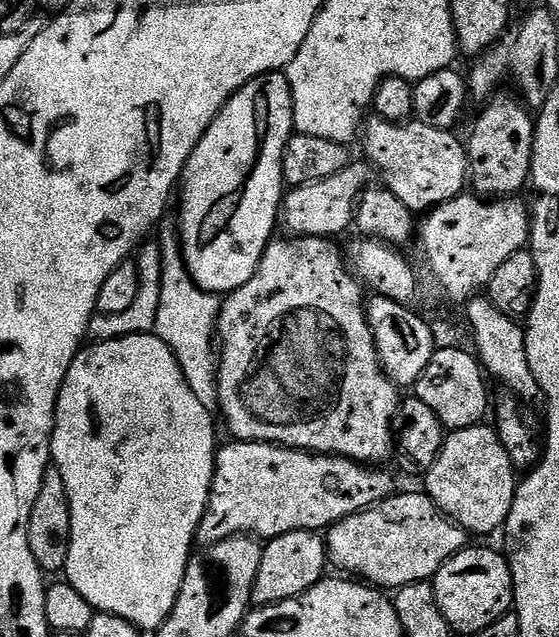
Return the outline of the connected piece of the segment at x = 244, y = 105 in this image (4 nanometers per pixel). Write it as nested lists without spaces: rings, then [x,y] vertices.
[[[285,72],[265,73],[256,79],[252,79],[244,87],[240,87],[240,91],[236,91],[231,95],[228,103],[216,115],[216,119],[212,119],[208,131],[204,131],[204,135],[200,139],[196,151],[192,151],[192,155],[188,159],[188,163],[182,172],[180,182],[180,197],[182,193],[182,202],[178,205],[176,228],[180,238],[182,260],[186,262],[186,267],[190,270],[190,278],[192,278],[195,285],[200,286],[204,291],[219,295],[229,295],[236,292],[240,287],[244,287],[244,283],[248,283],[248,279],[252,279],[252,275],[256,275],[258,265],[262,262],[264,251],[275,236],[274,225],[276,229],[280,221],[280,210],[284,196],[282,160],[284,159],[286,144],[289,143],[294,132],[294,104],[292,103],[292,91],[290,90],[290,84],[288,83]]]

